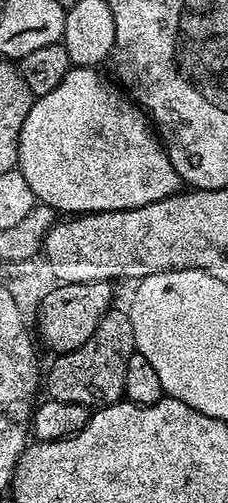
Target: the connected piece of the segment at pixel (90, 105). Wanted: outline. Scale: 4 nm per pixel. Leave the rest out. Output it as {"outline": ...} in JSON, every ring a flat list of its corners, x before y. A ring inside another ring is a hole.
{"outline":[[73,67,58,81,55,89,50,93,39,96,33,102,30,113,22,125,20,134,20,161,18,170,22,177,26,177,26,185,34,192,37,200,43,206,53,207,57,213,91,213,93,211,129,211,150,205,154,201,162,201,166,197,177,194,182,184,174,165,170,165,170,157,164,152,164,144,160,142,153,124,146,118,145,112,123,90,111,87,106,80,100,76,101,72,95,67]]}

